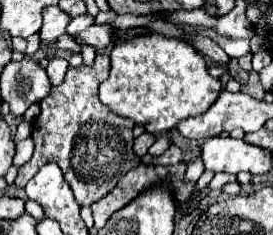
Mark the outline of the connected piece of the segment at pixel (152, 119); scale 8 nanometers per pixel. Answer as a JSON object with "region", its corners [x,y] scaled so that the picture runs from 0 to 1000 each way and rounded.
{"region":[[[546,140],[480,174],[429,174],[399,251],[407,311],[363,370],[363,421],[560,574],[612,566],[663,506],[751,481],[817,387],[810,345],[766,319],[744,234],[670,166]]]}

